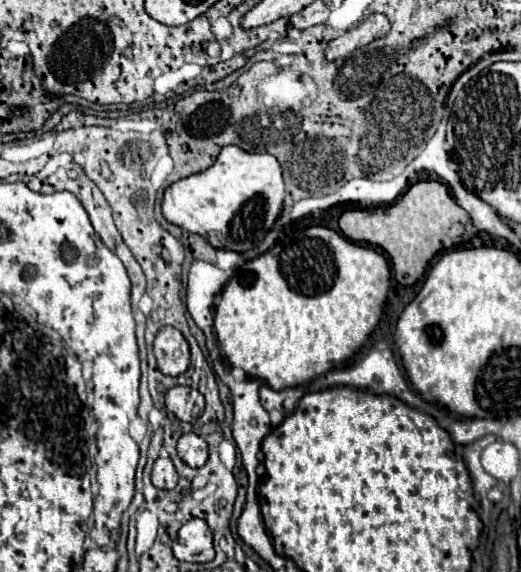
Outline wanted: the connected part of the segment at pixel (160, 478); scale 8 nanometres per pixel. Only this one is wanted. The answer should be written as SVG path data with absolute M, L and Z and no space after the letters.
M157 458L153 472L151 472L151 482L159 490L173 490L177 486L177 472L171 462L171 458Z

